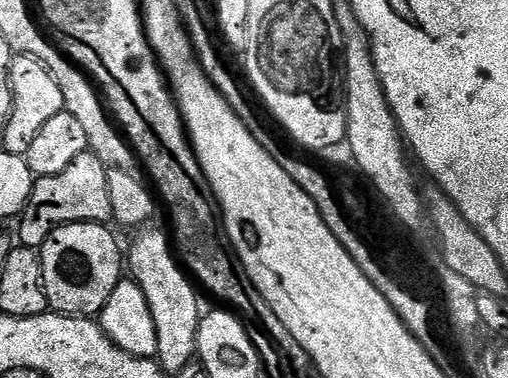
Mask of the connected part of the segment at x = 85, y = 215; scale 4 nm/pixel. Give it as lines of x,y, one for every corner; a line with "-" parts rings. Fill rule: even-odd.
91,151
79,155
71,167
59,171
59,175
47,175
34,180
31,199
21,212
16,236
26,249
40,250
43,242
54,229
80,221
109,223
113,221
111,191
109,190
109,169

